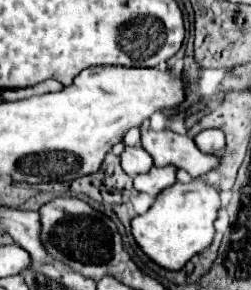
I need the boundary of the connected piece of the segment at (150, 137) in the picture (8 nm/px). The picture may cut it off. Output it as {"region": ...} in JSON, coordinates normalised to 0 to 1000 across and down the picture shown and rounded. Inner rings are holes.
{"region":[[[562,441],[562,503],[610,538],[618,572],[689,566],[745,586],[761,607],[833,593],[873,566],[873,545],[801,531],[753,469],[713,469],[673,448],[618,455],[602,441]]]}

